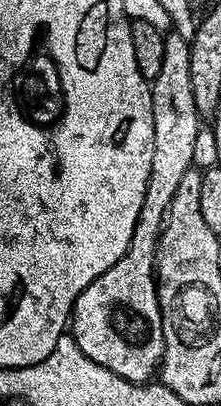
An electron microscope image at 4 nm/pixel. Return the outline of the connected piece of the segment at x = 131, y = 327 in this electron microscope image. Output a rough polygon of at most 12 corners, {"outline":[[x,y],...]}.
{"outline":[[190,41],[150,85],[152,171],[128,251],[74,300],[74,342],[146,383],[164,355],[158,241],[195,164]]}

